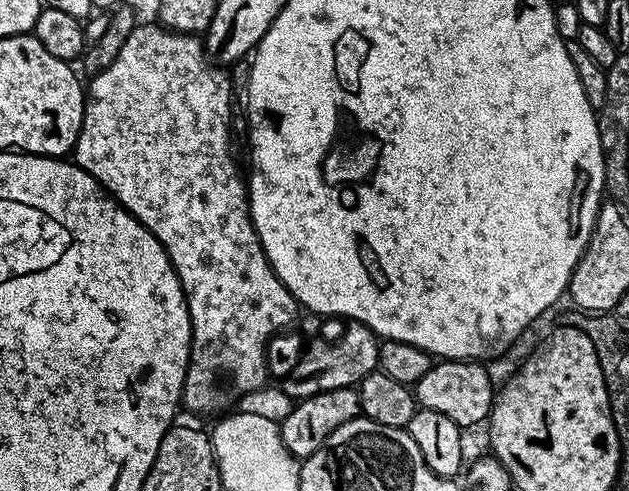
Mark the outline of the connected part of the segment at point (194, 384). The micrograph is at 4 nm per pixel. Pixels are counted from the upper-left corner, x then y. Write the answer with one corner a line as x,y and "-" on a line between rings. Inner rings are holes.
136,24
133,35
125,39
125,47
121,47
117,59
109,63
105,71
94,74
90,78
91,89
86,90
85,104
83,106
83,126
79,137
75,141
73,150
74,164
80,165
93,179
97,179
100,185
123,206
131,212
131,216
137,218
146,229
156,237
163,245
167,258
171,260
179,281
183,284
183,295
187,298
187,310
191,316
191,360
187,362
187,374
183,380
182,408
191,413
217,413
222,414
231,397
223,386
223,378
236,389
236,394
257,391
265,385
265,362
267,360
267,347
271,338
280,331
286,330
287,324
295,317
297,302
285,283
277,279
269,259
259,242
259,236
255,230
255,224
251,222
251,206
247,191
247,181
239,174
239,165
231,154
231,101
233,102
233,90
230,76
220,66
214,64
207,55
204,42
198,36
189,33
176,33
175,30
155,25

